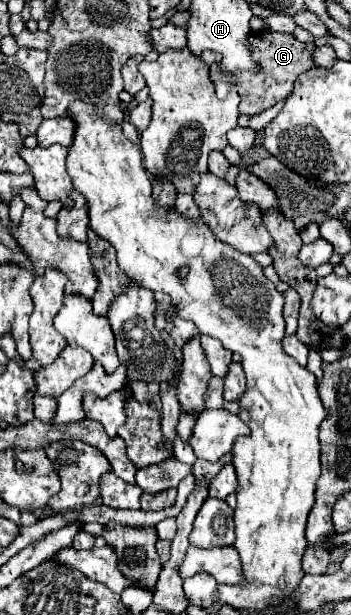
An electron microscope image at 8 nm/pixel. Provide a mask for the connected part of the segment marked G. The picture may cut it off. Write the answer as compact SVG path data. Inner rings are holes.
M257 32L255 40L255 60L263 64L263 72L251 76L251 72L243 72L239 78L239 112L241 114L259 114L271 106L275 106L279 100L285 100L293 92L293 82L301 72L307 72L313 68L313 44L299 42L293 34L285 32Z

